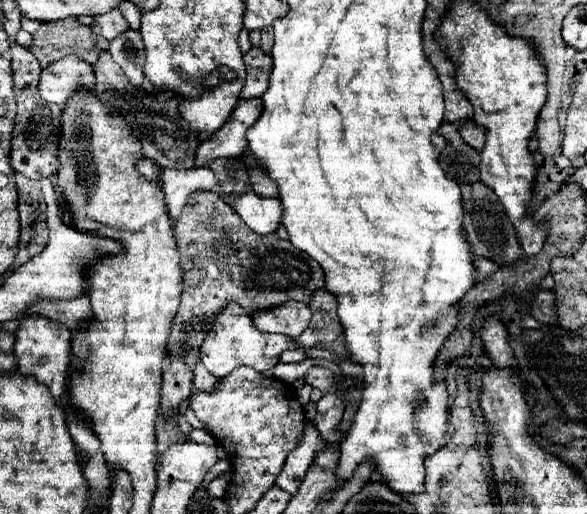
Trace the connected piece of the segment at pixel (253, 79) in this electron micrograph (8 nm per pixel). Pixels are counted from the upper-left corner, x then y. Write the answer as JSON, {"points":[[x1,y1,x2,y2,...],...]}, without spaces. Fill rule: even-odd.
{"points":[[253,47,249,53,243,55,243,61,245,61,245,69,247,69,247,79,245,79,243,91,239,95,243,99,261,97,269,87,273,59,269,53,261,51,259,47]]}

